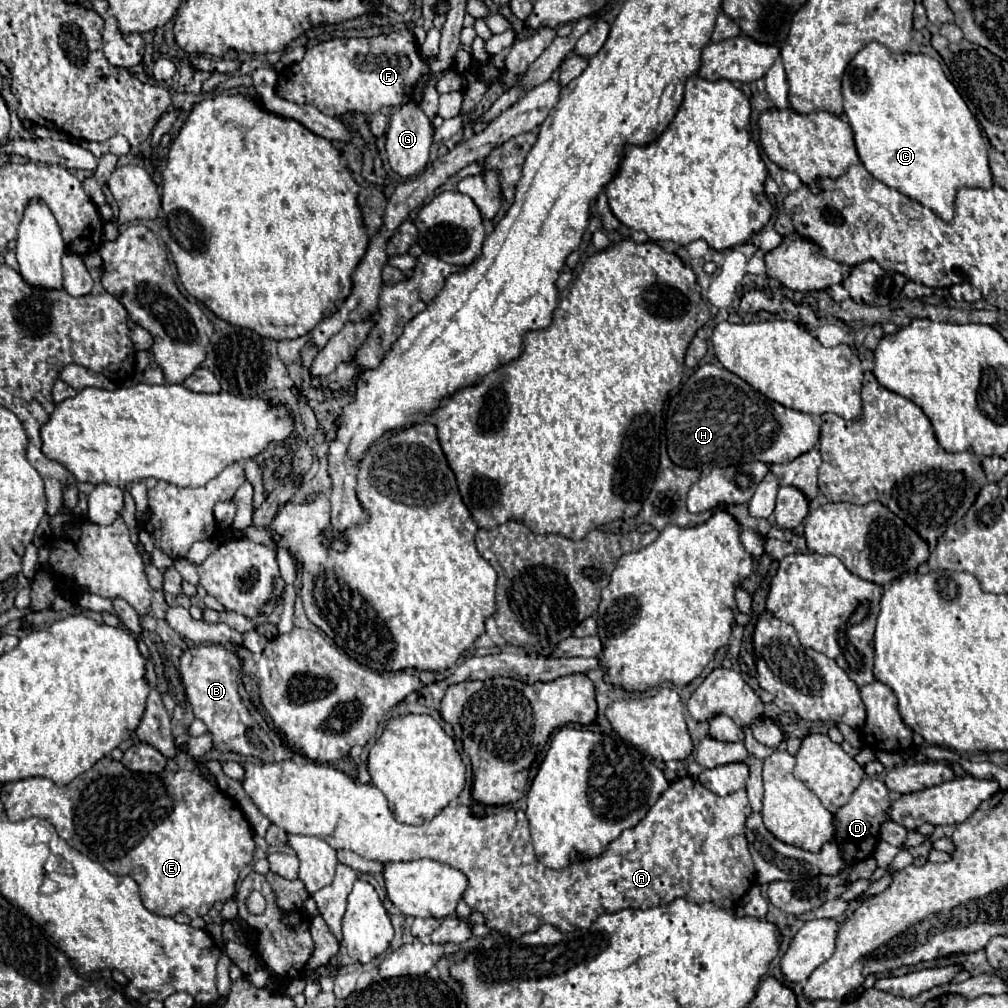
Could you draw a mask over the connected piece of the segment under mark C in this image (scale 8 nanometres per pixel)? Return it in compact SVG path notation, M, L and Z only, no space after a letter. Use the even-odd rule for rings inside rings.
M879 42L867 44L845 70L843 106L865 170L889 188L895 188L933 210L941 220L953 220L953 202L959 188L993 186L981 128L935 58L925 54L893 54Z

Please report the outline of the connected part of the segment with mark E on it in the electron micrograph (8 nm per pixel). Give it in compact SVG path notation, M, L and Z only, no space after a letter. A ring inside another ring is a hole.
M105 756L101 758L89 772L81 774L79 778L75 778L69 786L57 786L55 782L51 782L49 778L25 778L25 780L17 780L17 782L9 782L3 786L3 792L1 792L1 802L5 806L5 814L9 820L13 822L19 822L19 820L27 820L27 818L43 818L43 820L49 820L57 834L69 844L73 846L75 850L79 850L81 854L89 856L91 860L99 862L107 872L119 876L119 874L127 874L131 876L137 884L139 884L139 890L141 890L141 900L143 900L143 906L159 916L175 916L179 912L187 914L189 918L195 918L195 916L205 916L213 904L217 900L225 902L233 896L235 892L235 882L237 882L237 876L239 872L253 860L253 850L255 850L255 842L253 842L253 834L251 834L251 828L247 824L247 820L243 818L241 810L231 802L229 796L225 796L219 788L215 788L211 782L207 782L199 772L183 772L183 770L177 770L177 772L161 772L161 774L141 774L141 772L133 772L129 768L125 768L121 762L113 760L111 756Z

